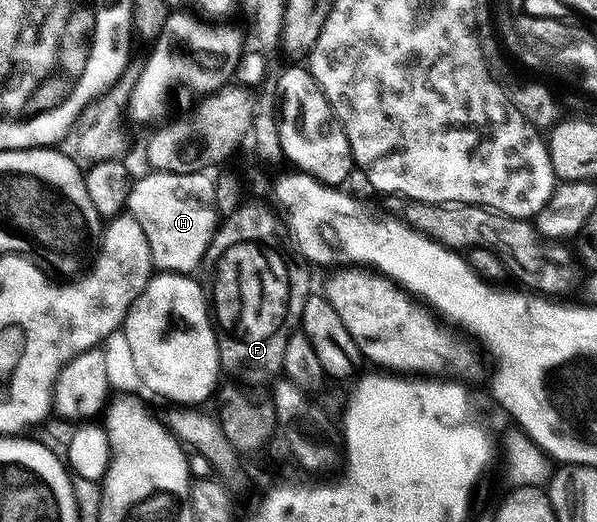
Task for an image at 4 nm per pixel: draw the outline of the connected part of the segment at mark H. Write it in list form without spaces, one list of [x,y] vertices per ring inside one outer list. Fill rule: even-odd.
[[[154,171],[147,173],[148,175],[143,177],[136,185],[135,183],[130,187],[128,191],[128,198],[127,198],[127,210],[128,213],[133,214],[137,219],[138,223],[141,224],[141,228],[144,229],[146,234],[146,239],[149,240],[150,250],[151,250],[151,258],[152,258],[152,265],[161,272],[164,273],[178,273],[178,274],[191,274],[194,273],[193,271],[199,264],[204,261],[206,257],[208,244],[214,238],[215,232],[219,226],[219,215],[217,213],[217,209],[215,208],[215,185],[214,179],[211,177],[209,178],[207,175],[208,173],[197,171],[193,174],[179,174],[183,172],[174,172],[174,171]]]

